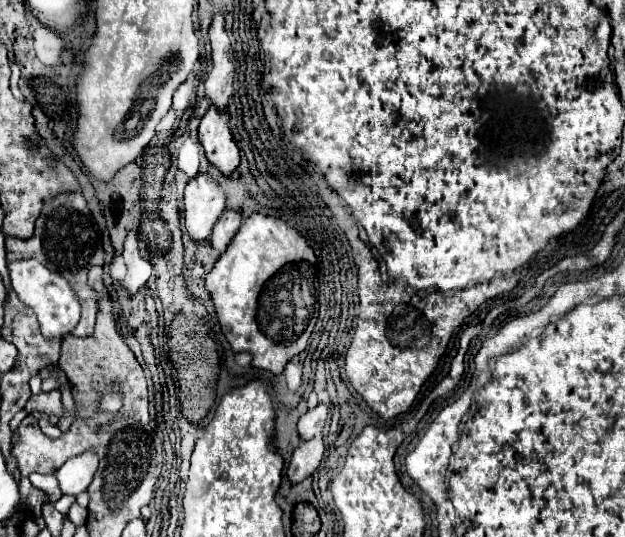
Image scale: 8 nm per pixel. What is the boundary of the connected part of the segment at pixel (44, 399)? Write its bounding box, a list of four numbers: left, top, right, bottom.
[26,390,62,416]

